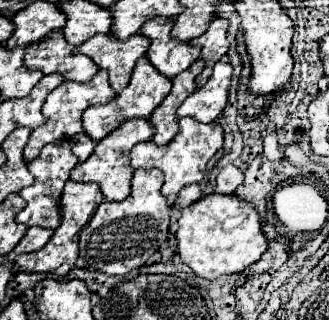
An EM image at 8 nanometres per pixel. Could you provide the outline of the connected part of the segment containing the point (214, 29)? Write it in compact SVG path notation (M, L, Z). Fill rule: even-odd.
M215 18L211 20L207 32L195 40L189 40L191 46L201 46L201 58L205 60L205 68L203 72L195 78L197 86L205 86L211 72L213 72L213 64L219 62L227 50L229 50L229 42L227 42L227 26L229 22L223 18Z

